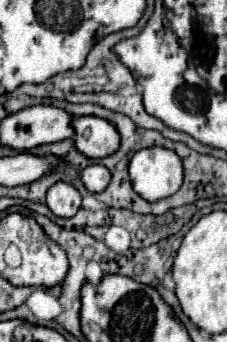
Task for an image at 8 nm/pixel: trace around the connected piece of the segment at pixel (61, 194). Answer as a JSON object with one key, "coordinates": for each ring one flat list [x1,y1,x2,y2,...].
{"coordinates":[[54,183,46,193,46,205,56,217,74,217,80,209,82,197,70,183]]}

